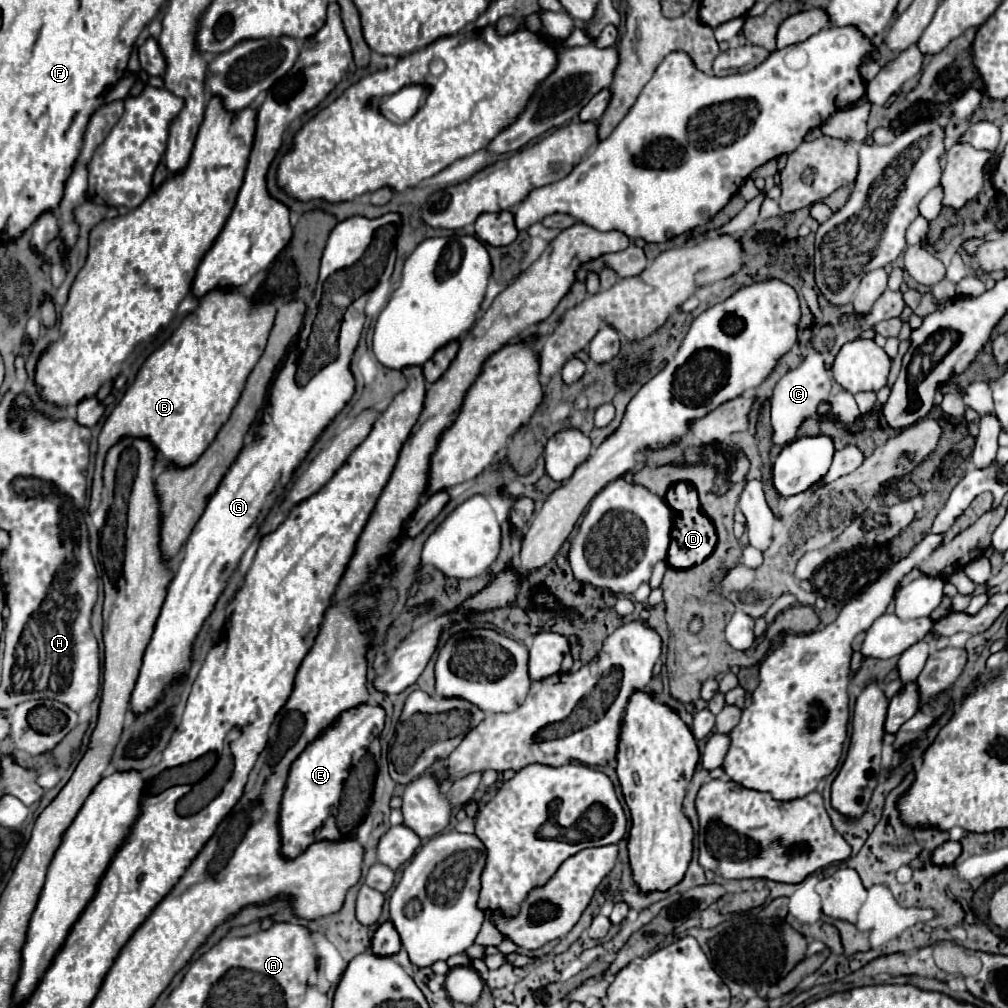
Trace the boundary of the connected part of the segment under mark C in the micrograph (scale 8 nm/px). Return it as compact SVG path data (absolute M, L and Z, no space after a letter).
M810 351L806 359L792 371L788 371L774 387L772 393L772 445L788 445L794 439L798 439L798 429L806 419L816 419L818 417L818 407L820 403L830 403L830 377L828 369L824 367L824 359L820 353Z

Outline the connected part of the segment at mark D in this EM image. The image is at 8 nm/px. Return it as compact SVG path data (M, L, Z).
M674 483L666 497L668 505L674 509L676 519L674 519L674 529L672 529L672 541L670 541L670 551L668 551L668 565L674 569L688 569L692 565L702 563L716 545L716 531L714 531L714 523L708 519L708 515L702 513L700 501L698 501L698 493L694 489L692 483Z

